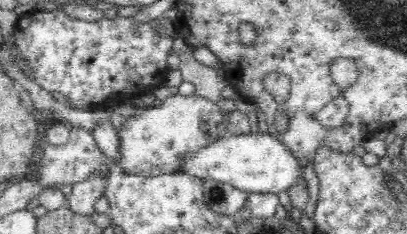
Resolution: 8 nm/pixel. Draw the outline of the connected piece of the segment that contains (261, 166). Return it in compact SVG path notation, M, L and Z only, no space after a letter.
M260 131L256 134L227 136L212 146L205 147L188 159L185 173L192 173L204 180L218 179L225 181L247 193L269 193L278 195L281 191L289 193L303 183L305 163L284 140Z

